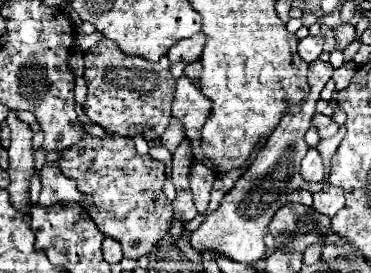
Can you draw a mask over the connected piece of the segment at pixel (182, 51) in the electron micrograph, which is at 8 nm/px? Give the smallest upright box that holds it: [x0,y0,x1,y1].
[168,33,204,63]

